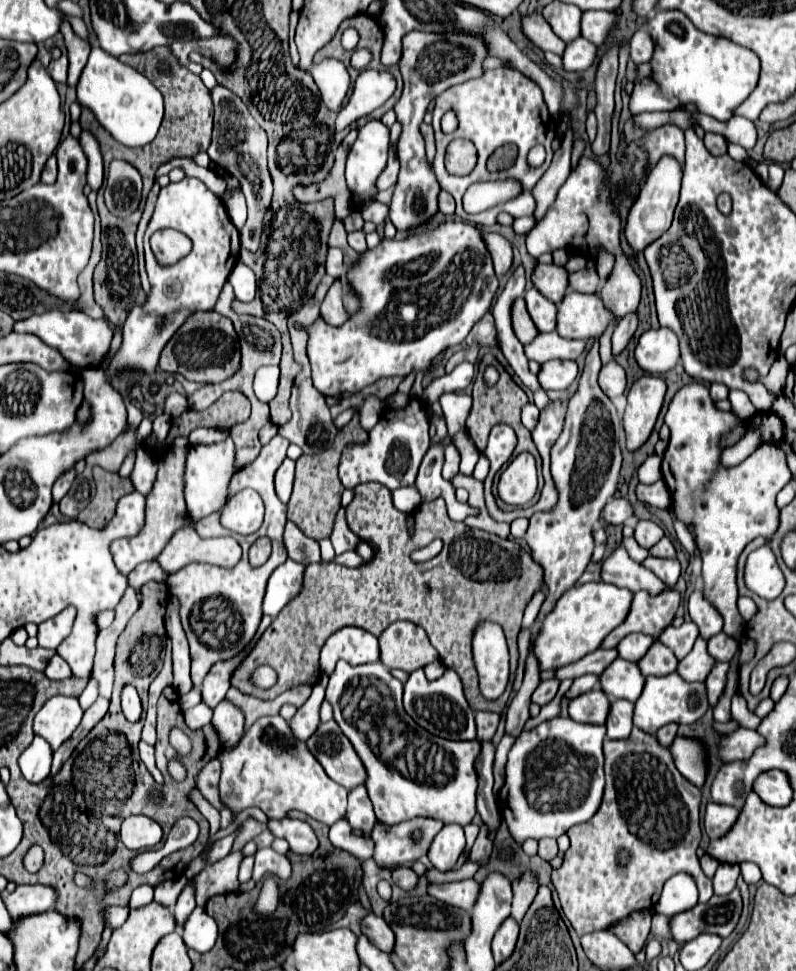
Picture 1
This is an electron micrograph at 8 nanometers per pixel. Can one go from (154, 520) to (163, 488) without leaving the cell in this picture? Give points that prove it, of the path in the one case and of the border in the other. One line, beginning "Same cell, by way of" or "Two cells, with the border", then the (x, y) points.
Same cell, by way of (163, 504)

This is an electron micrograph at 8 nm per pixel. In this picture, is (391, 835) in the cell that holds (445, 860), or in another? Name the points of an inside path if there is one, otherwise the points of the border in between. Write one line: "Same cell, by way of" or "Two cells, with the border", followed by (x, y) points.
Two cells, with the border (427, 858), (429, 848), (431, 847), (431, 844), (433, 843), (435, 836), (441, 831), (441, 828), (443, 828), (444, 825)

